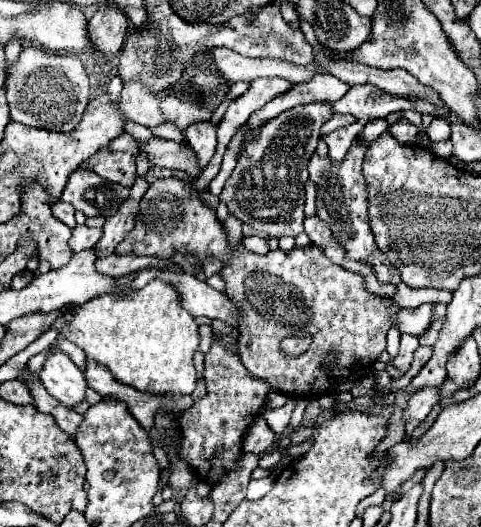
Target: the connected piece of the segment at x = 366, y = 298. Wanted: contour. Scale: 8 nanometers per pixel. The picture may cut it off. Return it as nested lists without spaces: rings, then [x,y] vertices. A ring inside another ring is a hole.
[[[232,215],[223,223],[228,236],[229,248],[232,256],[218,272],[222,280],[226,282],[224,294],[234,302],[238,308],[238,350],[242,356],[242,364],[248,368],[248,372],[264,382],[268,382],[274,390],[280,390],[292,398],[314,398],[318,394],[330,394],[336,386],[336,376],[332,376],[330,370],[324,370],[322,358],[332,350],[336,356],[338,366],[350,366],[350,368],[366,368],[370,362],[378,358],[378,354],[386,348],[386,332],[390,330],[390,318],[398,312],[398,306],[392,304],[388,298],[374,296],[364,290],[362,276],[352,274],[336,264],[332,264],[324,252],[320,252],[316,246],[304,246],[304,248],[292,248],[288,252],[272,250],[266,256],[258,256],[248,252],[241,245],[242,222],[238,222]],[[294,334],[310,334],[312,344],[310,348],[296,358],[286,358],[280,352],[280,340]]]

